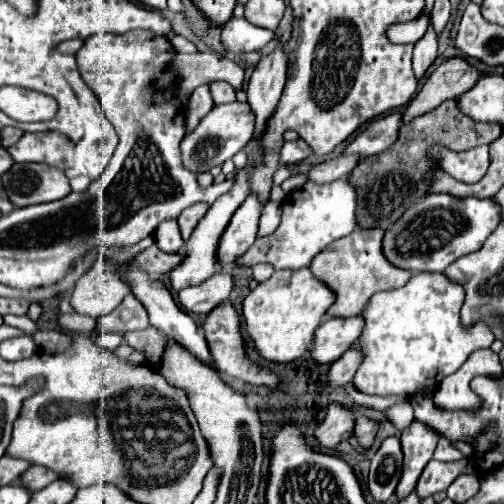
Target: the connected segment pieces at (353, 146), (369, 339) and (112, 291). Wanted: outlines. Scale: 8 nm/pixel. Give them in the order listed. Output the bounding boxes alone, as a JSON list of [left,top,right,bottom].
[[342,111,402,159],[354,273,494,395],[70,267,128,317]]

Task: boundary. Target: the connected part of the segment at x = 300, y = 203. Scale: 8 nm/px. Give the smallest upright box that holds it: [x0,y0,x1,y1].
[236,179,356,271]

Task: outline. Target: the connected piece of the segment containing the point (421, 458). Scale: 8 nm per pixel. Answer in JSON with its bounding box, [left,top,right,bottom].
[396,421,440,501]

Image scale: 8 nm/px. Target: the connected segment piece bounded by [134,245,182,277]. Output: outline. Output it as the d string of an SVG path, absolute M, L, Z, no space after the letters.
M156 245L140 251L140 253L134 257L134 261L138 263L138 267L140 267L142 271L146 271L148 275L156 275L156 277L160 277L160 275L164 275L164 273L170 273L170 271L180 263L180 259L182 259L180 253L170 255L170 253L160 251Z

